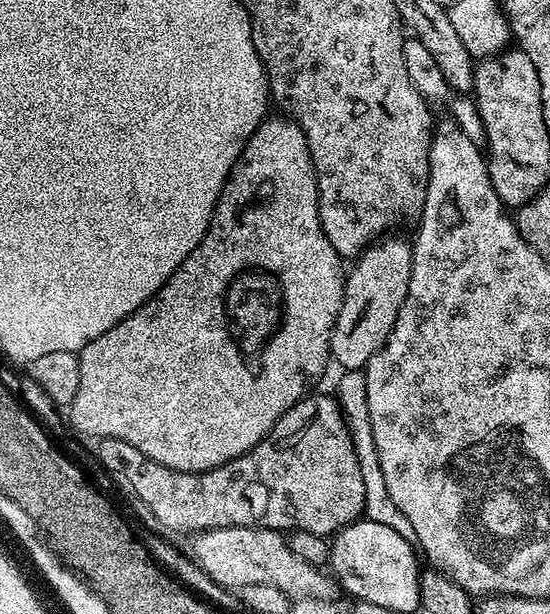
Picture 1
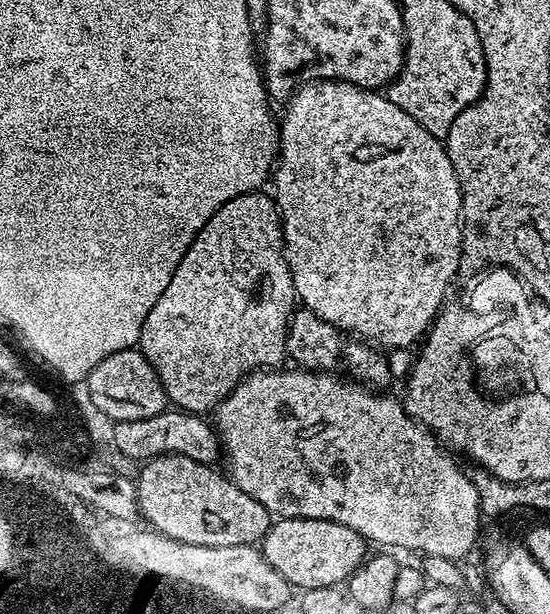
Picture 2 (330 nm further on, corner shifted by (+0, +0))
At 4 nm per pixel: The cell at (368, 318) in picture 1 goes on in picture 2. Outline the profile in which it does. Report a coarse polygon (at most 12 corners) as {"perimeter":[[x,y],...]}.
{"perimeter":[[311,80],[278,124],[297,301],[415,345],[465,251],[447,147]]}

